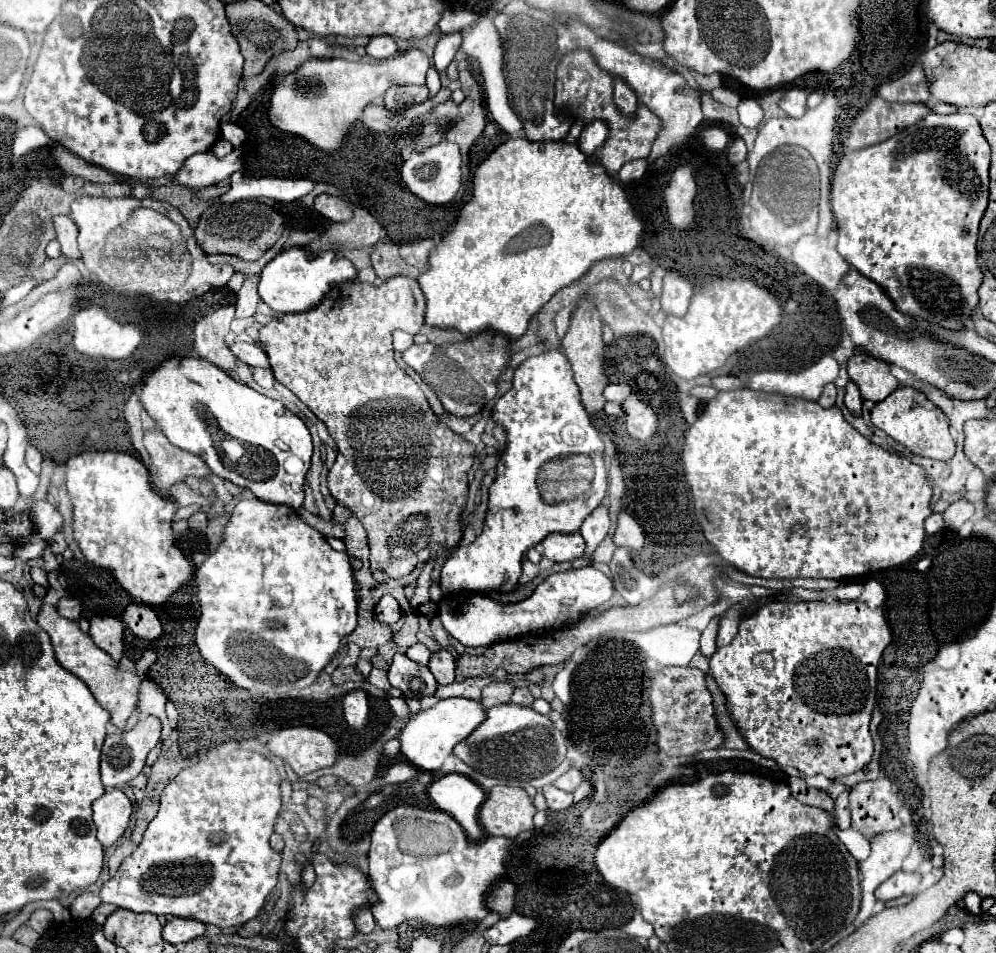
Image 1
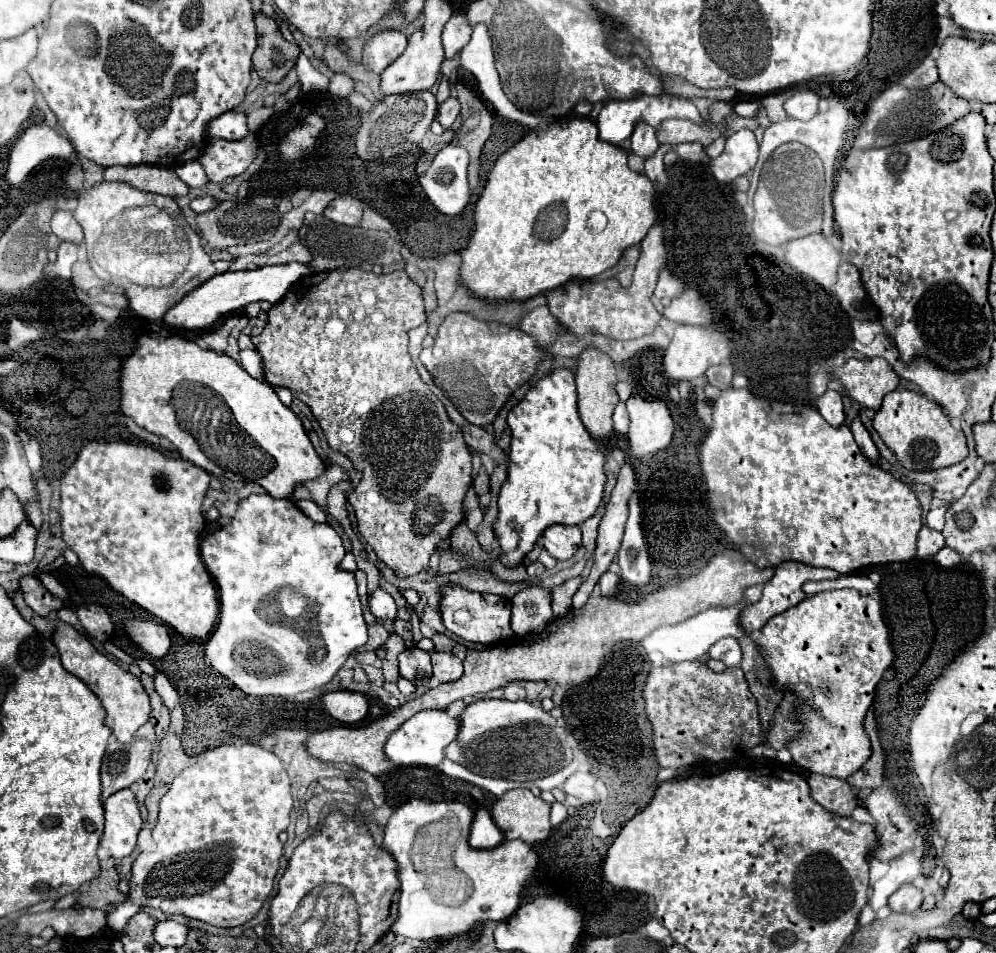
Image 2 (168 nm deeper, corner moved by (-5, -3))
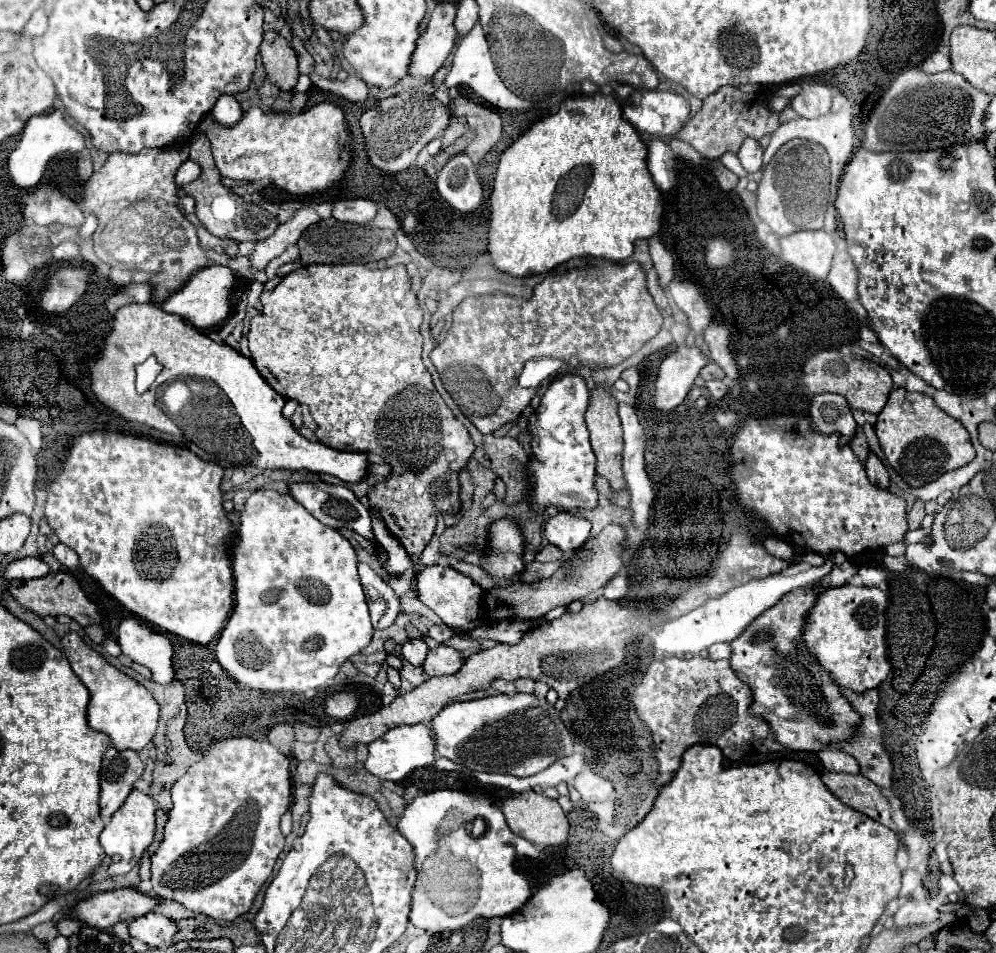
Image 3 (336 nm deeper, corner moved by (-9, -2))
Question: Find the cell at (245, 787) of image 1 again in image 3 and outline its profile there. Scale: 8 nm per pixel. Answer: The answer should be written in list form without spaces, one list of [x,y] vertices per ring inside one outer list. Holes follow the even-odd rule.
[[[234,737],[210,745],[202,761],[194,763],[186,775],[172,785],[174,807],[168,813],[162,843],[150,857],[154,893],[216,921],[234,921],[244,915],[252,907],[264,881],[272,875],[276,859],[284,849],[280,819],[290,809],[290,795],[290,759],[268,741]]]

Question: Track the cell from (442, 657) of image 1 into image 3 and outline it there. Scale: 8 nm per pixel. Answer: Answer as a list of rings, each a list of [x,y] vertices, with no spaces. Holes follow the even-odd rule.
[[[438,645],[428,651],[422,669],[428,677],[440,677],[440,675],[454,675],[462,665],[464,665],[464,655],[458,649]]]

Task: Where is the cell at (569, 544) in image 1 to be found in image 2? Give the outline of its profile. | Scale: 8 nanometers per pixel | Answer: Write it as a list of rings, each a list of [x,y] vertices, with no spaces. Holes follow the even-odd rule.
[[[554,524],[552,528],[546,528],[542,532],[542,544],[548,550],[548,554],[556,560],[568,560],[582,544],[582,532],[578,526]]]

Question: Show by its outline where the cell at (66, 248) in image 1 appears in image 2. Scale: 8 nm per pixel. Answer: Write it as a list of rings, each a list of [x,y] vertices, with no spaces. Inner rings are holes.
[[[56,210],[54,216],[52,216],[52,232],[60,240],[68,240],[68,242],[74,242],[74,244],[80,244],[82,242],[82,228],[74,220],[72,212]]]

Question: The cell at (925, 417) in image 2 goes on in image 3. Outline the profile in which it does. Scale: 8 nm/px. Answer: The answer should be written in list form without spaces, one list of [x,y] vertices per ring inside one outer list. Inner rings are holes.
[[[892,389],[874,429],[888,463],[910,487],[926,485],[938,479],[942,473],[958,469],[976,457],[970,435],[962,423],[944,413],[932,397],[922,393]]]

